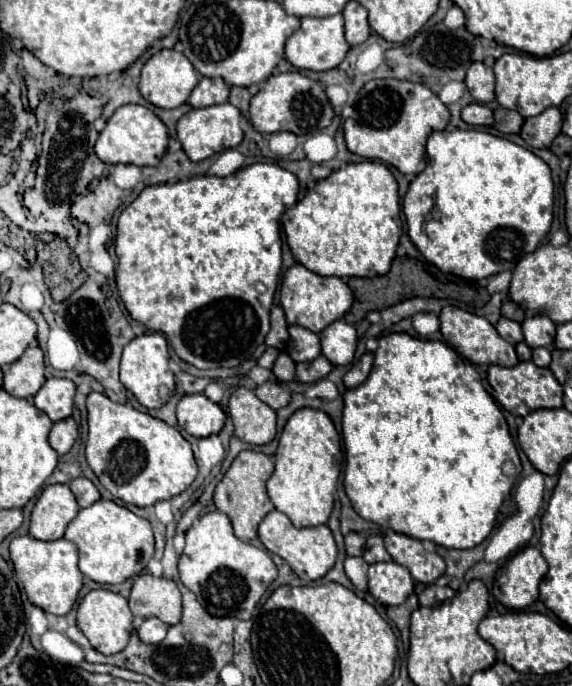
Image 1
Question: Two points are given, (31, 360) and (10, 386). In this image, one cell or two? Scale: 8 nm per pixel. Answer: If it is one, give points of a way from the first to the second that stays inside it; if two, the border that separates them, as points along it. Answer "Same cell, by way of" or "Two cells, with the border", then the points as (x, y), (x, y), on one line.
Same cell, by way of (20, 372)

